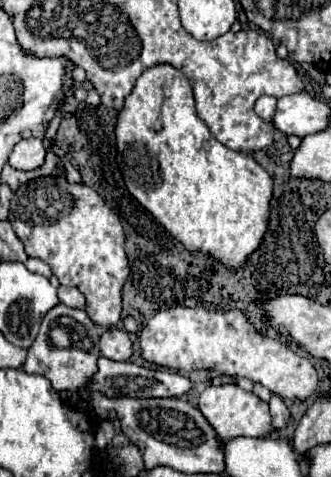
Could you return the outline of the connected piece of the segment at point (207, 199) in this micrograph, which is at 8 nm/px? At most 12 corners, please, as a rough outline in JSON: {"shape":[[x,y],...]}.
{"shape":[[145,70],[117,116],[131,196],[189,250],[241,266],[273,178]]}

